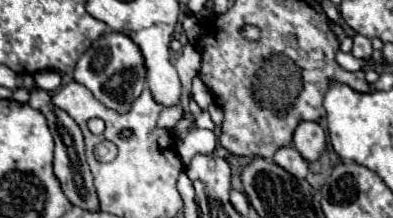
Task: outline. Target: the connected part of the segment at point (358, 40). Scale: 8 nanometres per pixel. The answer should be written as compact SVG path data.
M355 35L353 39L353 49L351 53L357 57L357 59L363 59L363 61L369 61L371 59L371 53L373 53L373 47L371 47L371 41L363 35Z

